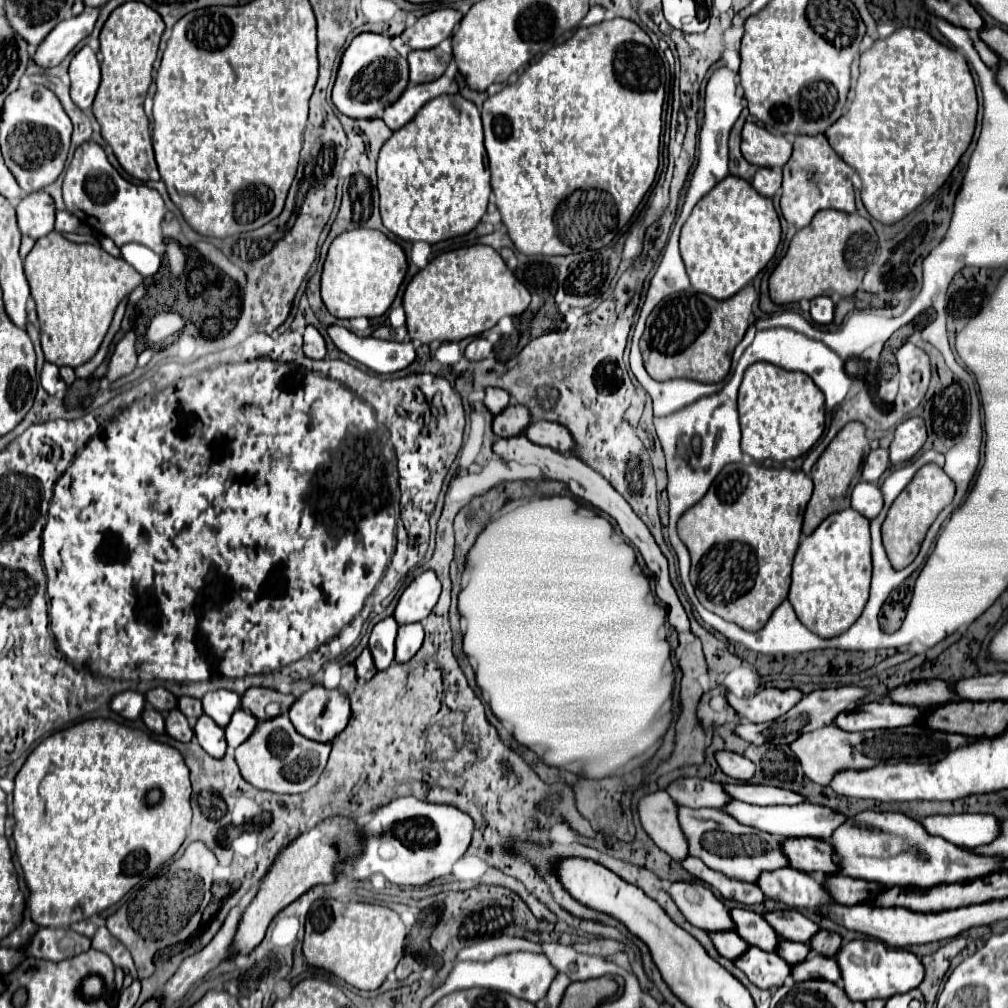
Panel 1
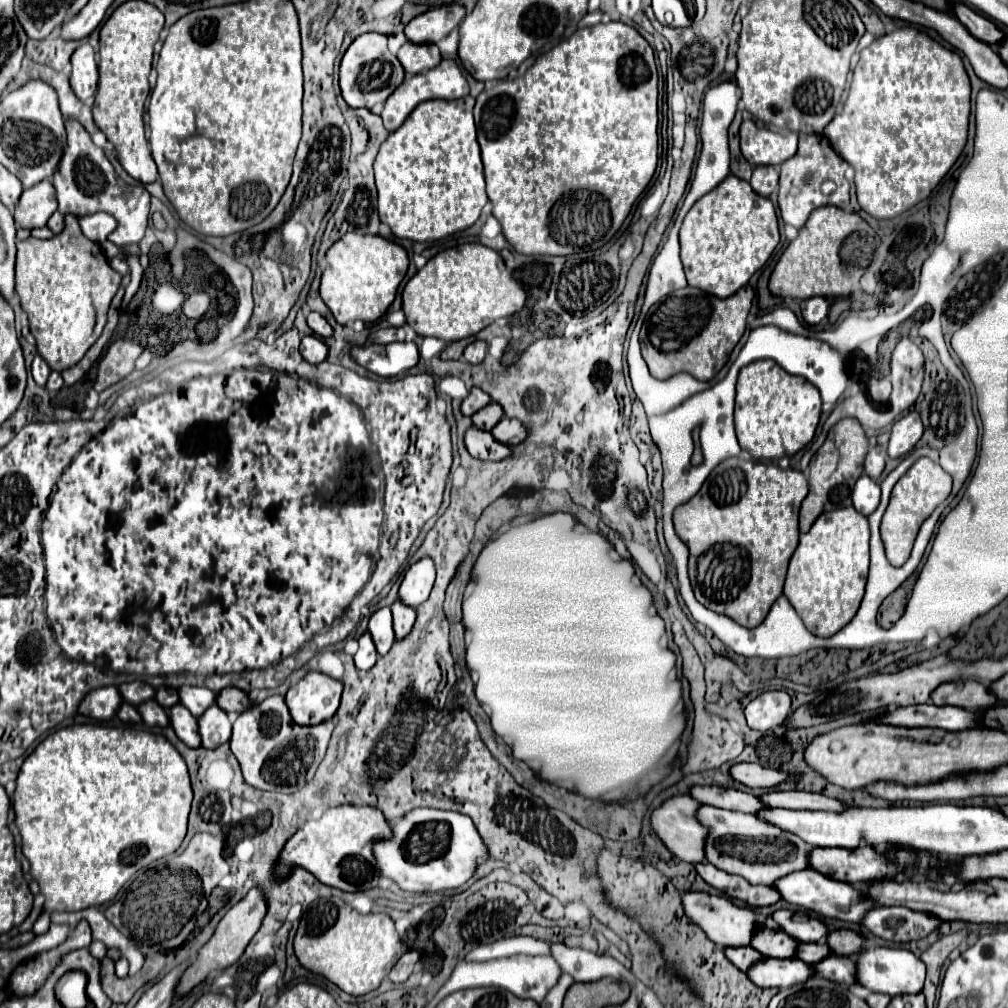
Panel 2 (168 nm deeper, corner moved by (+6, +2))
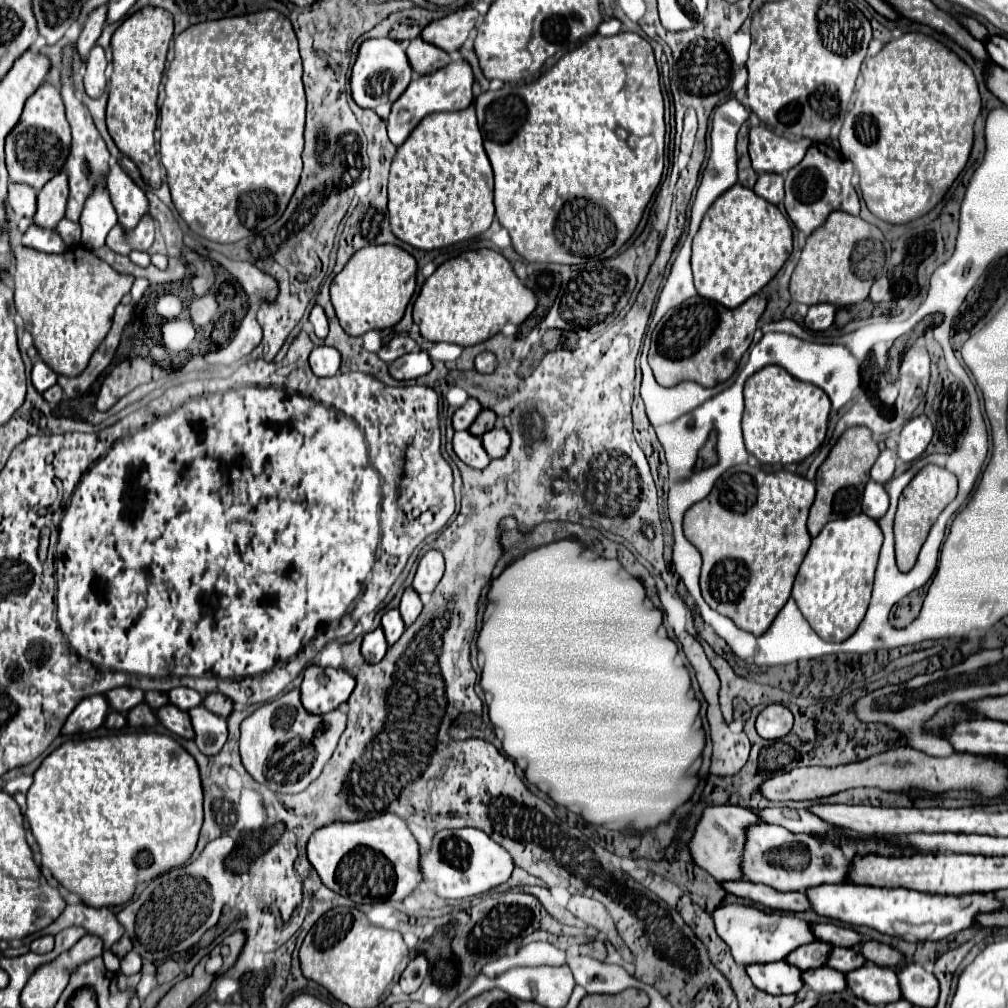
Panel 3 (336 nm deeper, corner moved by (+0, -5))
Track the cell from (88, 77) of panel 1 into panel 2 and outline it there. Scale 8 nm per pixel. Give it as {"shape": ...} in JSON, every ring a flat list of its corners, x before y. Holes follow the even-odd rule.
{"shape":[[89,44,79,46,71,56,71,88,79,100,87,100,97,90,97,62,94,48]]}

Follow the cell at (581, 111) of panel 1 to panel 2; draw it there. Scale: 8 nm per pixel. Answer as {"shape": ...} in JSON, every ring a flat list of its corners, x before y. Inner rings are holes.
{"shape":[[607,22,589,28,579,28,571,38,559,42,553,50,539,56,535,64,519,78,509,82,499,82,491,90,483,90,475,104,475,124,477,140,481,146,481,158,485,166,486,192,493,204,493,216,503,226,503,236,519,254,551,254,567,256,587,250,597,250,607,244,615,232,621,228,623,220,631,212,633,202,641,196,655,174,658,154,658,71,655,56,649,42,631,26,623,22]]}

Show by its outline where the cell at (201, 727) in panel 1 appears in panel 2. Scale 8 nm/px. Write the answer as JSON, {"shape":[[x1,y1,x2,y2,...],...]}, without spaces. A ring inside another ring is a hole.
{"shape":[[177,704,169,712,171,726,175,734,189,746,189,748,199,748,201,746,201,736,197,736,197,718,183,706]]}

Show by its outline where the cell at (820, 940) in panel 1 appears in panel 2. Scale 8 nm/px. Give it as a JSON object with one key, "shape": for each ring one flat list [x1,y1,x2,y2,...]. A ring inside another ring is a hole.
{"shape":[[831,930,825,940,831,948,831,952,841,954,841,956,853,956,855,952,861,950,861,936,853,930]]}

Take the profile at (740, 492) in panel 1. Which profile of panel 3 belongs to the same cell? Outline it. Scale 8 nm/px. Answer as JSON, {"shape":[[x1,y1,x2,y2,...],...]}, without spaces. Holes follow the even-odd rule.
{"shape":[[747,463,727,469,715,483,713,491,685,513,683,531,685,537,695,543,703,555,701,571,701,593,703,599,725,617,753,633,763,635,777,613,783,609,791,597,793,581,799,571,799,565,809,551,811,535,807,531,807,515,816,495,814,481,809,481,791,471,767,473,761,467,749,467]]}

